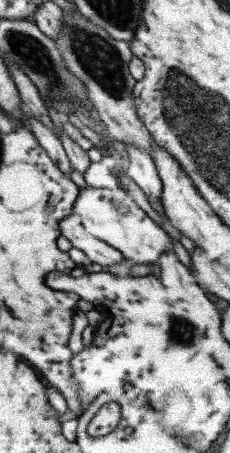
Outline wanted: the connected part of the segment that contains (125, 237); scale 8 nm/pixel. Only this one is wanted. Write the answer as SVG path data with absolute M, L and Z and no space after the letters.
M88 185L79 188L71 214L77 215L80 223L89 229L94 237L111 245L136 264L153 265L157 268L161 255L166 250L173 250L167 230L160 228L138 204L136 205L134 198L132 199L124 188L99 189Z

